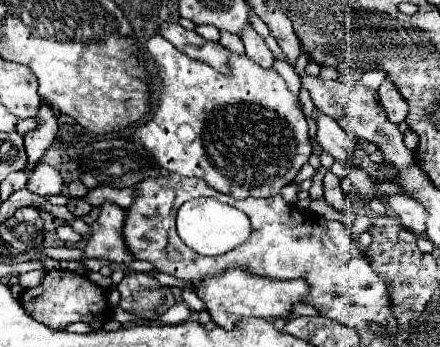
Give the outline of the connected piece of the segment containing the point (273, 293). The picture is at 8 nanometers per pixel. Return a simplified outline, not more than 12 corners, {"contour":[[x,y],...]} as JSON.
{"contour":[[230,267],[204,277],[196,295],[212,321],[286,317],[308,291]]}

